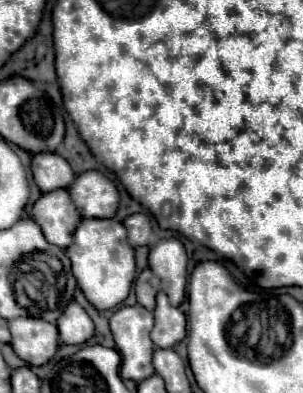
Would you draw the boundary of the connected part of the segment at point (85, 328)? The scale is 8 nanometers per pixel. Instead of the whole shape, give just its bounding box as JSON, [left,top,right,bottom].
[57,301,93,345]

